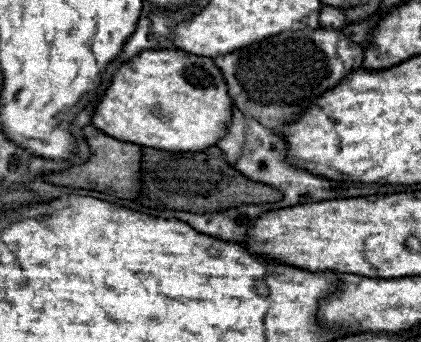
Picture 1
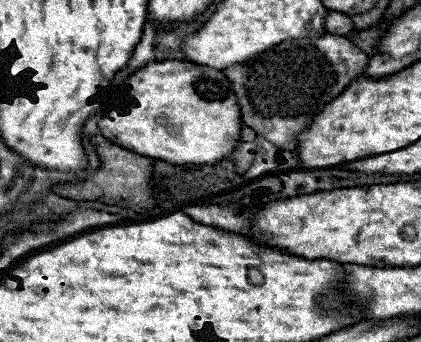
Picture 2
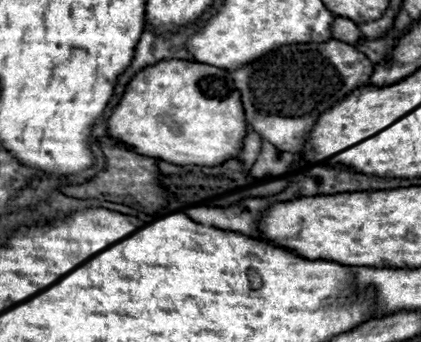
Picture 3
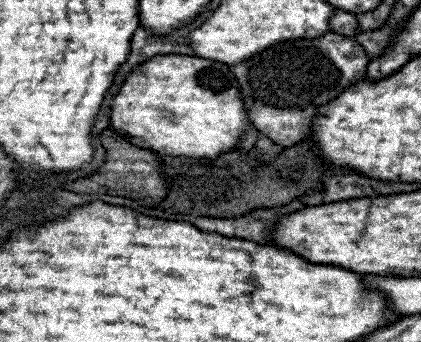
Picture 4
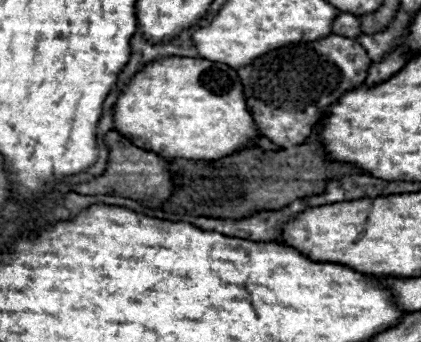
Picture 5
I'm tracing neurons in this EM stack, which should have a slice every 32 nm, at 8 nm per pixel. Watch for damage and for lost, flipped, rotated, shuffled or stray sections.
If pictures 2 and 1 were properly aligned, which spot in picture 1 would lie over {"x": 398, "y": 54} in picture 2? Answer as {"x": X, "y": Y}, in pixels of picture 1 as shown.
{"x": 396, "y": 49}

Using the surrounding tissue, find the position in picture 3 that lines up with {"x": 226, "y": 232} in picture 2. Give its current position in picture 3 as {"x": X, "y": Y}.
{"x": 226, "y": 233}

